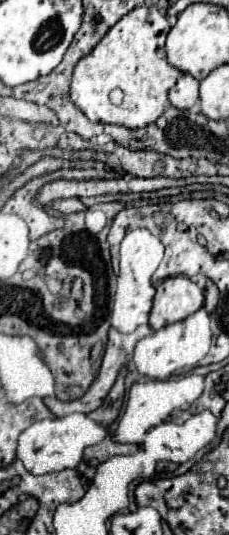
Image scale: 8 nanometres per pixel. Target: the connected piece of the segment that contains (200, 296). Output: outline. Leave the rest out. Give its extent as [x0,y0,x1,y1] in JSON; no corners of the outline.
[150,275,204,329]

